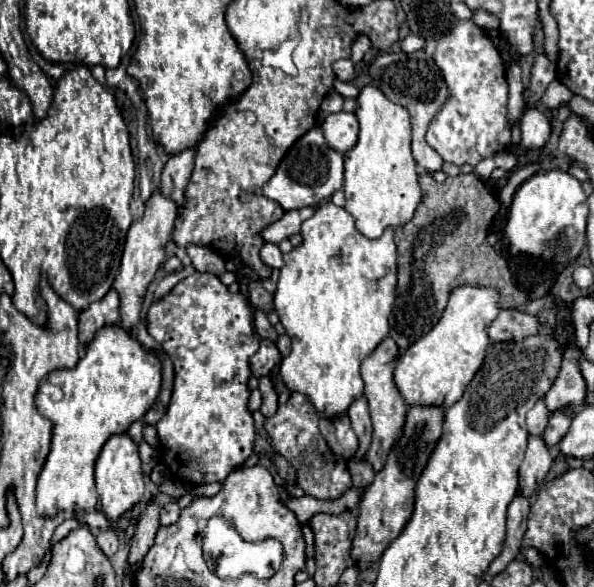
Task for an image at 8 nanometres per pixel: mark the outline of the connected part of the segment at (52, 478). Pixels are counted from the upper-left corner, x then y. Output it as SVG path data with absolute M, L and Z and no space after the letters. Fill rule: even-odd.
M103 327L87 345L75 369L53 371L41 383L35 407L53 423L51 449L37 477L37 513L45 519L57 513L85 513L99 503L95 491L95 459L111 435L125 433L155 403L161 387L159 359L121 327Z

